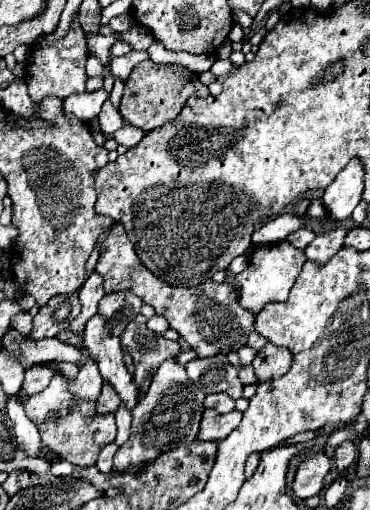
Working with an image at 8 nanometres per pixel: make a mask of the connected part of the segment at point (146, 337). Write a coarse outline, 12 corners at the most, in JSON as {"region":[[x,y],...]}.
{"region":[[130,321],[120,335],[134,359],[134,381],[180,353],[146,325]]}

